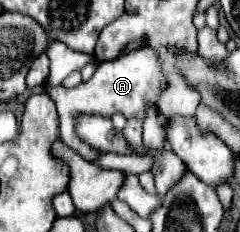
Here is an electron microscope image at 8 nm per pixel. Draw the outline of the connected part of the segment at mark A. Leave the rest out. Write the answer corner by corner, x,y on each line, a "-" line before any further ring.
140,48
140,50
128,52
128,54
112,60
112,62
100,62
94,76
88,82
82,82
80,86
74,86
74,88
66,88
62,84
60,86
46,86
46,92
54,100
58,114
60,114
62,142
66,142
78,154
82,154
82,158
92,160
100,152
96,152
86,142
76,138
74,116
80,114
80,112
102,114
102,116
112,116
114,112
122,112
126,118
132,118
132,116
144,118
144,104
156,102
164,84
166,84
166,78
160,72
156,52
152,48

